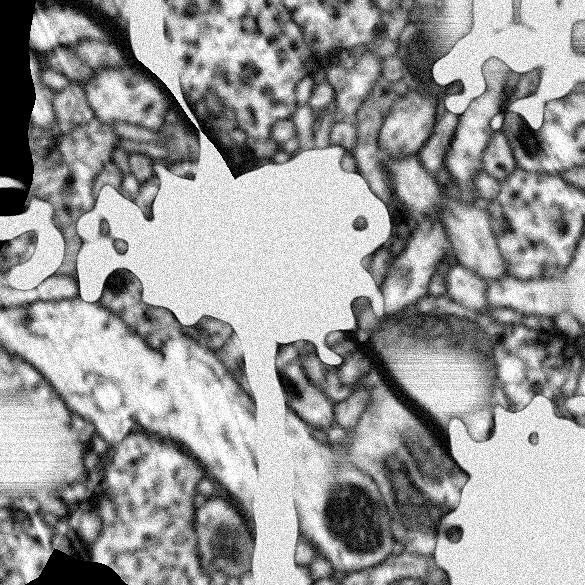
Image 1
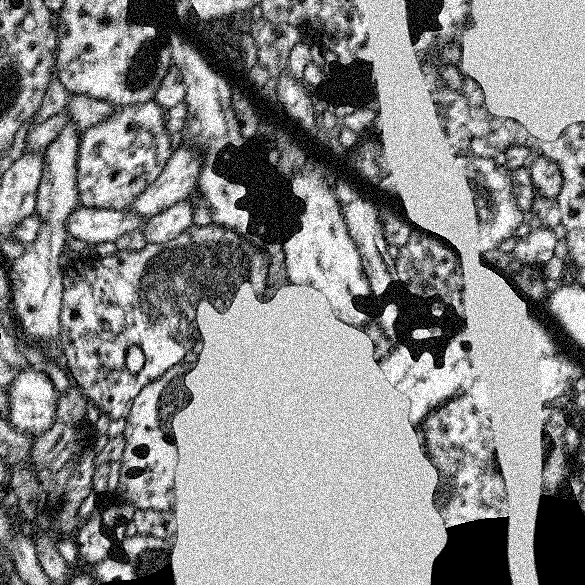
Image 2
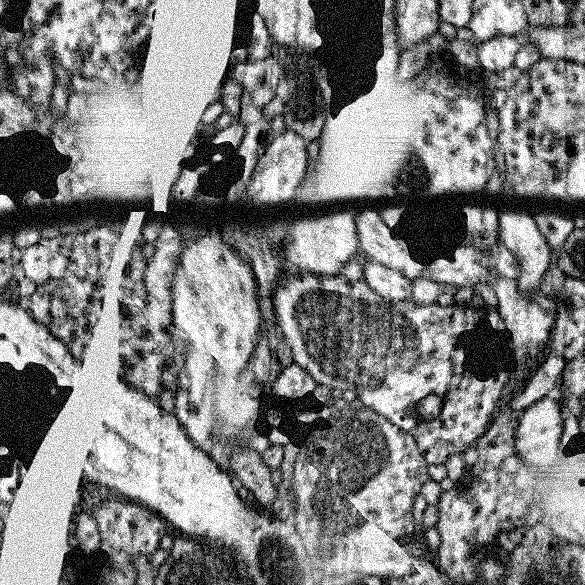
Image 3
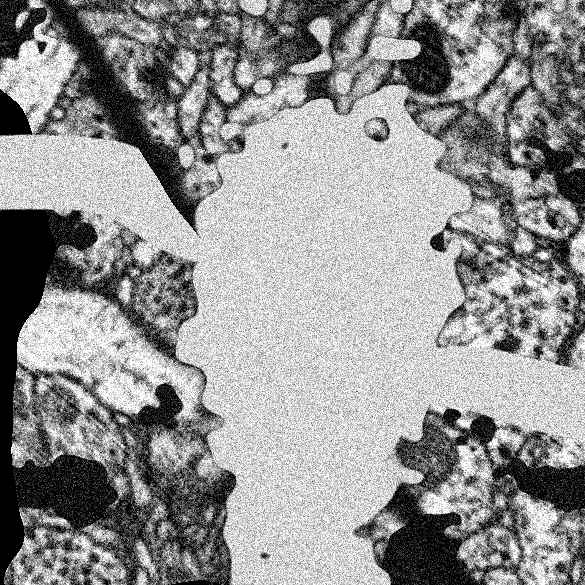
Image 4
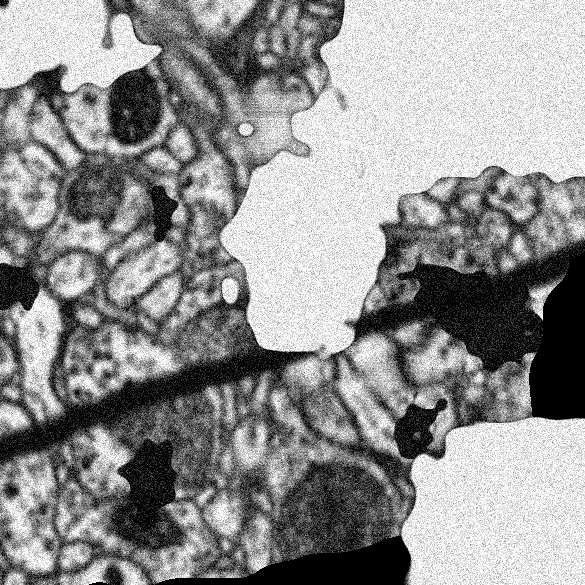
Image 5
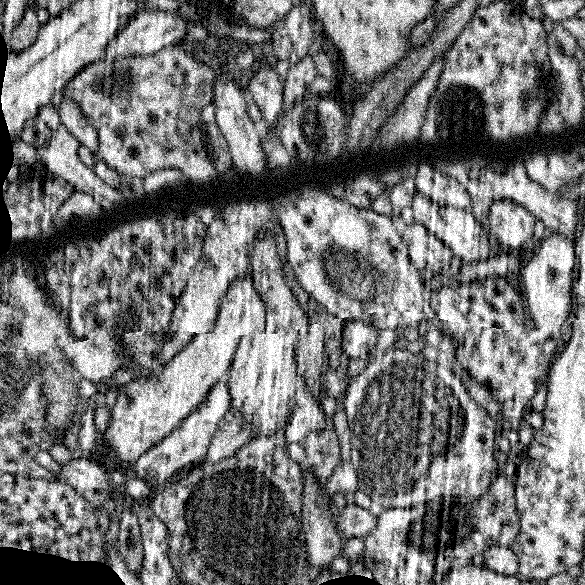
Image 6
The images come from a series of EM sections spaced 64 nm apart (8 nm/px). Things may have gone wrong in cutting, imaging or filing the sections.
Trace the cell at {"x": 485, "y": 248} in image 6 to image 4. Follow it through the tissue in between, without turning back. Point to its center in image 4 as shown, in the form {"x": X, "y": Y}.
{"x": 482, "y": 218}

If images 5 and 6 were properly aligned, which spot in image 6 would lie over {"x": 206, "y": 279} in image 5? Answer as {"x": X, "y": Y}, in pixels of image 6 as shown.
{"x": 377, "y": 223}

